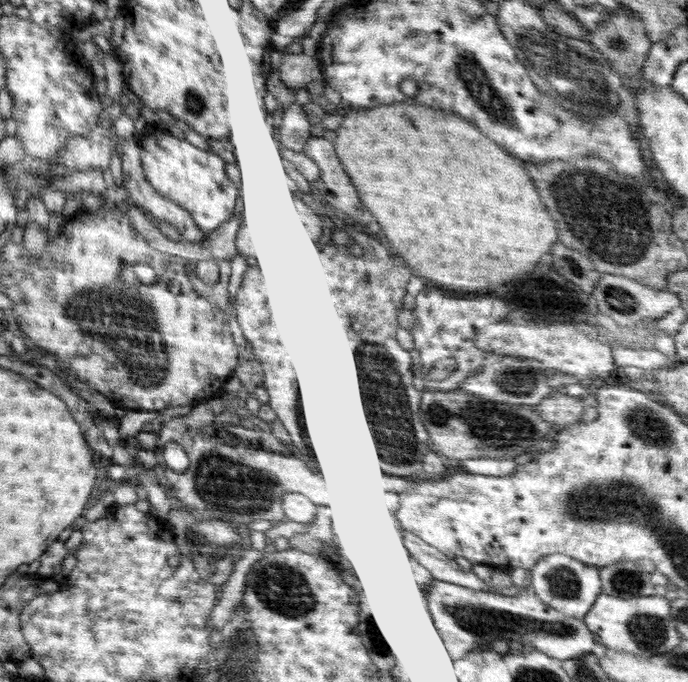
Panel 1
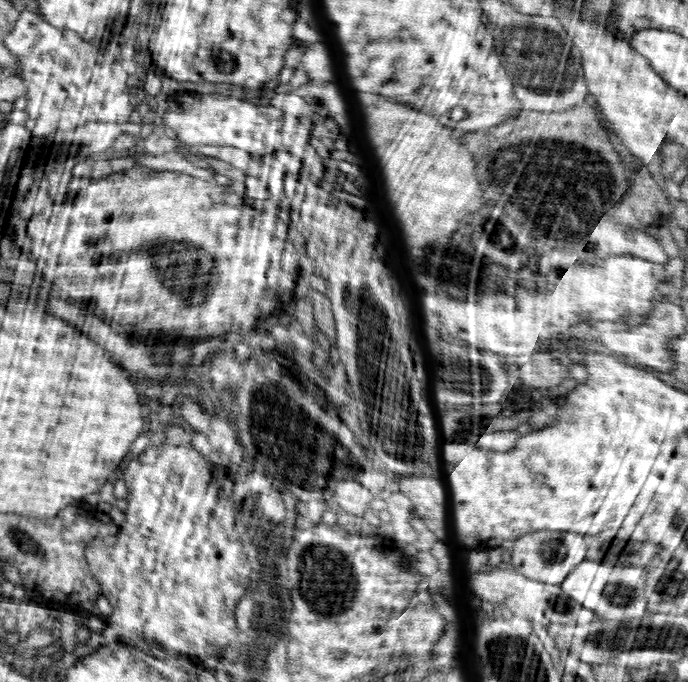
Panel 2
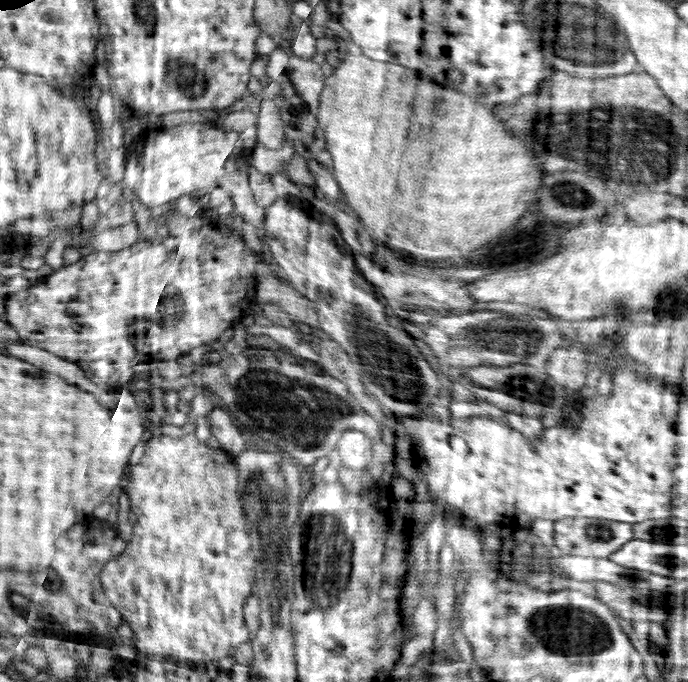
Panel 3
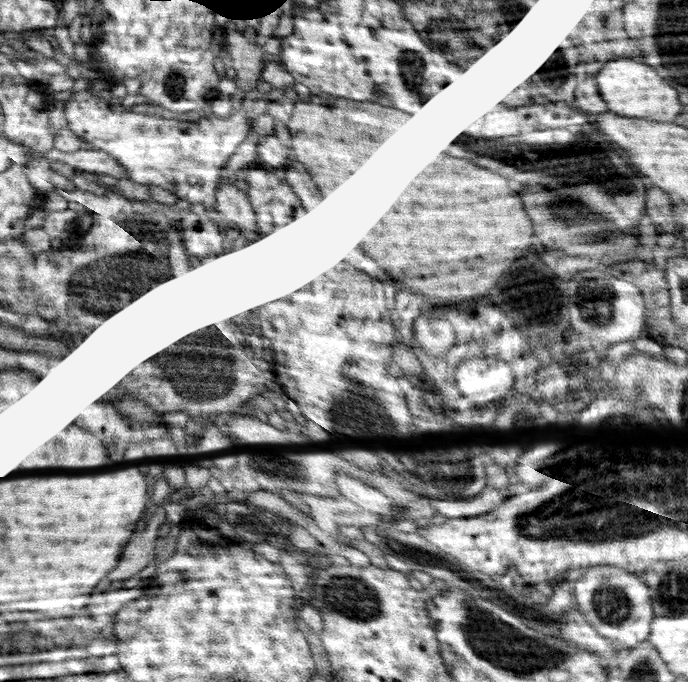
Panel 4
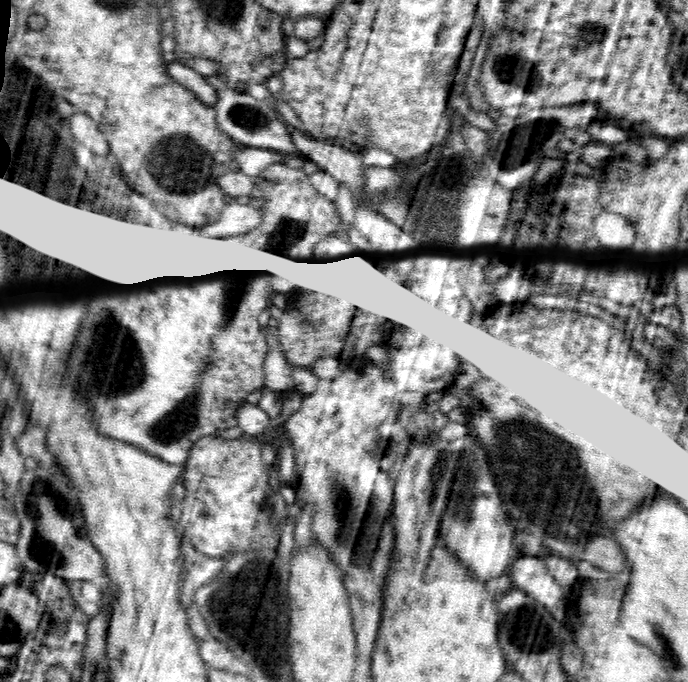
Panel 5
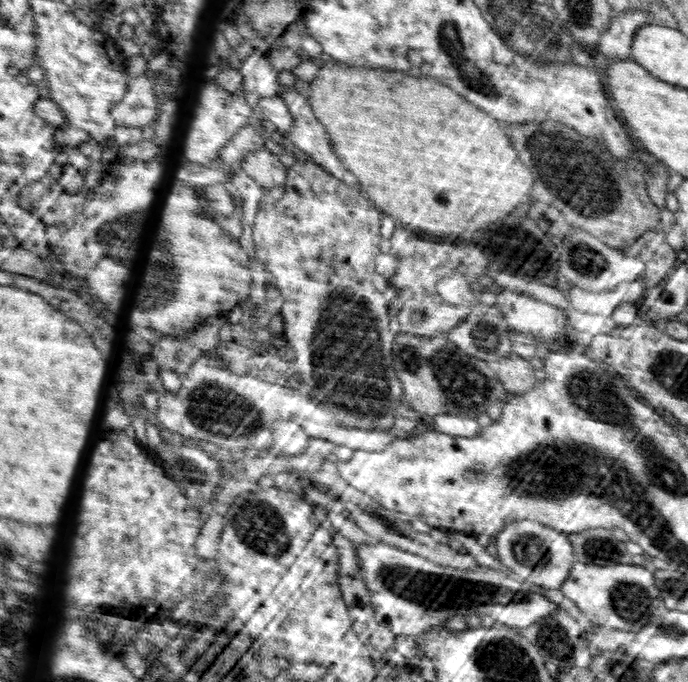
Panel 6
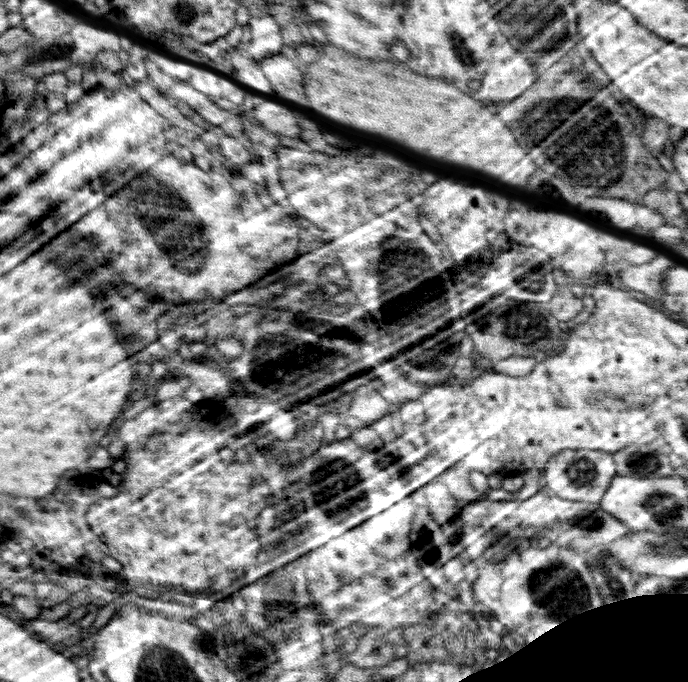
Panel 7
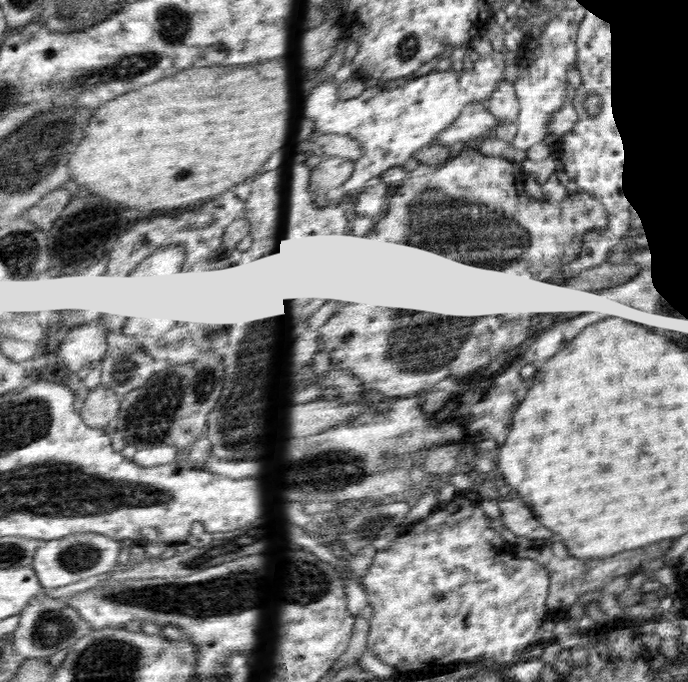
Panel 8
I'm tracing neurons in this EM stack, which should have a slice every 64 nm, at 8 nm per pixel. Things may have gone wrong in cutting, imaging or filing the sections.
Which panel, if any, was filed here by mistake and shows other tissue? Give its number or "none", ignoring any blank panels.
5

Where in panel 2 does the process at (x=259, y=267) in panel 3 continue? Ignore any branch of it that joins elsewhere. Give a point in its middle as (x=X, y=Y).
(x=323, y=312)

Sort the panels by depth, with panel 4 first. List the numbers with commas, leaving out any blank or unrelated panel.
4, 8, 6, 1, 7, 2, 3

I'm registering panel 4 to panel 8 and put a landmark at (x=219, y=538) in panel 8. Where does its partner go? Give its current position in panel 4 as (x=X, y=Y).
(x=497, y=582)

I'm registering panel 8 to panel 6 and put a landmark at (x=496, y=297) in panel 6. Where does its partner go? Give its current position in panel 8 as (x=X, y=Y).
(x=114, y=321)

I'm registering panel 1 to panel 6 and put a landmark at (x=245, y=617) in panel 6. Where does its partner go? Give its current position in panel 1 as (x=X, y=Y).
(x=268, y=680)

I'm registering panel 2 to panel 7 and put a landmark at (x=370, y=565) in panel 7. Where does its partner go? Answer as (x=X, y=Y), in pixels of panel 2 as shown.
(x=352, y=644)

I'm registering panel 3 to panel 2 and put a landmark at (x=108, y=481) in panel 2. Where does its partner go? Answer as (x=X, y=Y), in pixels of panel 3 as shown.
(x=116, y=490)

